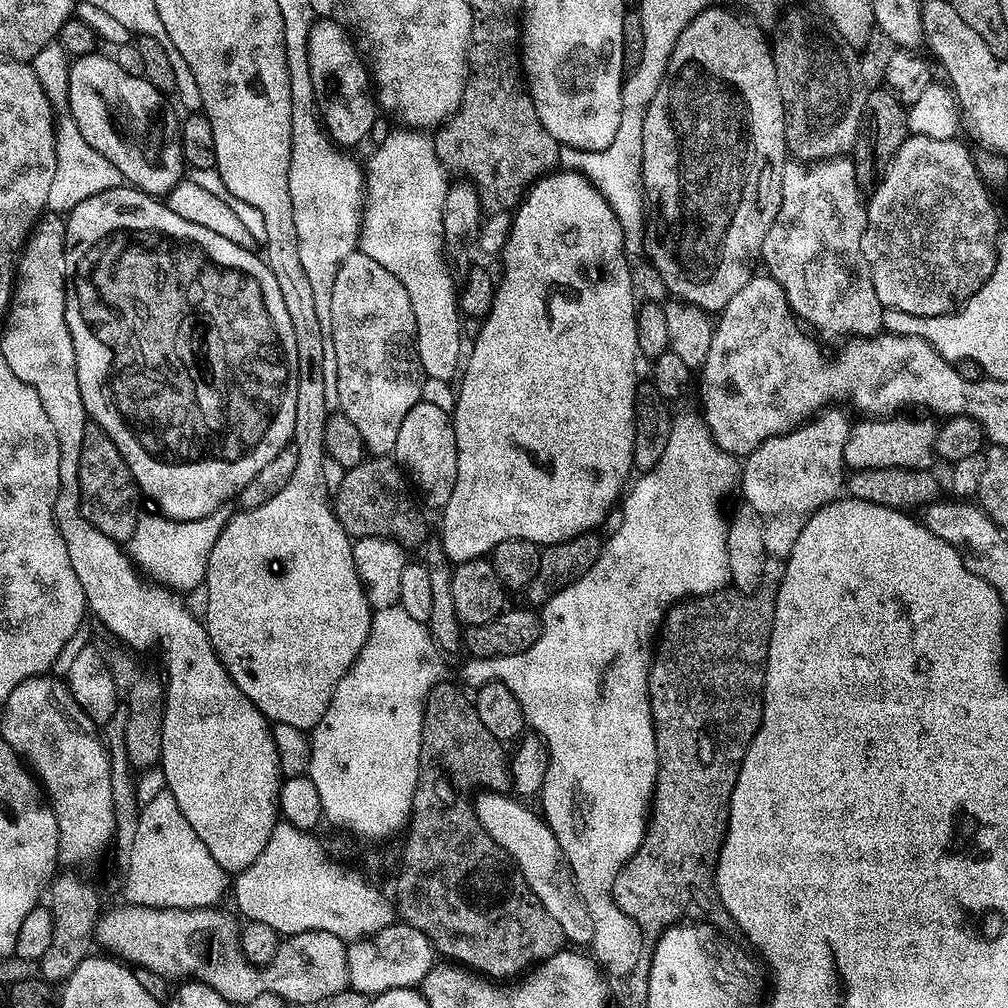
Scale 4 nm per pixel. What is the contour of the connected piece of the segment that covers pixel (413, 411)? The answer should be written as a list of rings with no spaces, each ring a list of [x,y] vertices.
[[[421,400],[410,408],[398,430],[392,453],[409,481],[422,490],[425,504],[436,512],[443,511],[457,482],[457,440],[451,415],[434,402]]]

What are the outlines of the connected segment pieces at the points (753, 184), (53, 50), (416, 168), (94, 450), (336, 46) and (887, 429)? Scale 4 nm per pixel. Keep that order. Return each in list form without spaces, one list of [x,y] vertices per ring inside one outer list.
[[[717,6],[715,8],[704,8],[702,14],[695,16],[686,26],[686,30],[682,30],[682,34],[678,34],[678,42],[674,42],[674,50],[668,59],[666,66],[666,74],[662,78],[662,82],[658,86],[658,94],[654,94],[654,98],[650,102],[650,106],[646,110],[646,118],[642,122],[642,178],[644,179],[644,198],[647,204],[646,212],[646,228],[649,233],[652,232],[656,236],[660,236],[660,240],[645,239],[642,248],[648,251],[648,256],[652,259],[652,264],[656,268],[665,268],[666,271],[661,274],[660,280],[664,283],[664,288],[669,293],[669,297],[675,298],[685,304],[692,304],[695,308],[709,314],[718,314],[726,306],[726,302],[730,302],[730,298],[734,298],[734,294],[738,294],[738,290],[742,290],[742,286],[746,286],[746,282],[752,279],[754,269],[752,267],[758,264],[760,260],[760,251],[762,250],[762,242],[766,242],[766,234],[770,234],[770,226],[774,222],[774,218],[778,214],[778,206],[782,206],[782,170],[784,165],[790,159],[788,151],[788,143],[786,142],[786,130],[784,129],[784,107],[782,106],[782,94],[778,90],[778,74],[774,70],[774,58],[772,57],[772,46],[766,32],[763,32],[754,21],[743,11],[735,12],[732,8],[723,8]]]
[[[57,42],[42,46],[38,54],[30,61],[38,82],[46,90],[48,100],[52,104],[56,121],[56,173],[50,186],[50,198],[47,211],[52,214],[67,214],[78,206],[78,202],[86,202],[86,198],[94,198],[94,194],[102,194],[102,190],[114,190],[125,183],[123,174],[114,166],[114,162],[106,162],[86,138],[82,138],[80,126],[74,122],[68,99],[69,82],[72,75],[68,69],[70,57]]]
[[[400,126],[397,127],[397,129],[397,132],[390,133],[389,136],[377,146],[376,153],[372,156],[372,161],[366,164],[366,207],[362,212],[359,247],[366,255],[369,255],[370,258],[374,258],[374,262],[378,262],[378,266],[386,266],[386,270],[390,270],[390,274],[394,274],[394,278],[398,278],[398,282],[402,282],[402,286],[406,286],[406,290],[410,294],[410,306],[414,306],[416,349],[418,350],[418,358],[420,359],[420,365],[422,366],[425,377],[427,377],[429,381],[452,379],[452,381],[455,381],[462,368],[462,352],[460,356],[460,320],[462,321],[462,313],[457,303],[457,285],[448,272],[448,263],[444,261],[444,231],[442,230],[442,202],[446,202],[450,176],[436,153],[435,139],[433,139],[427,131],[413,130],[407,126]]]
[[[90,422],[86,426],[86,435],[82,437],[82,458],[76,473],[80,483],[80,513],[86,522],[102,530],[102,534],[111,540],[131,540],[134,526],[138,526],[138,518],[142,515],[142,493],[130,474],[130,466],[126,466],[122,454],[118,454],[118,446],[110,442],[110,434],[97,424]]]
[[[333,19],[315,21],[307,38],[307,58],[317,109],[332,142],[340,148],[360,143],[376,122],[378,102],[368,69],[347,29]]]
[[[889,414],[883,418],[864,418],[864,421],[853,423],[852,432],[848,436],[846,442],[846,450],[844,451],[844,462],[849,469],[852,470],[870,470],[871,468],[922,468],[925,470],[931,469],[932,463],[937,463],[938,455],[936,453],[936,431],[938,424],[935,419],[919,420],[916,416],[904,416],[905,414]]]

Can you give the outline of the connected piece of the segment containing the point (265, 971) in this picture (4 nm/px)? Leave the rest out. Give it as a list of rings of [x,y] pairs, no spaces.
[[[127,902],[121,905],[109,912],[107,909],[96,923],[94,940],[99,947],[101,944],[109,948],[113,957],[137,969],[145,968],[156,976],[188,978],[193,972],[197,981],[222,994],[229,1005],[245,1006],[256,995],[273,992],[289,1005],[314,1006],[322,998],[349,987],[348,944],[332,933],[294,933],[281,939],[274,958],[257,971],[242,954],[241,925],[219,912],[219,907],[146,908]]]

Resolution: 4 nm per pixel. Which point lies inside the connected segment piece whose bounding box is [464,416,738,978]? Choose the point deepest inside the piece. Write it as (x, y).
(583, 687)

